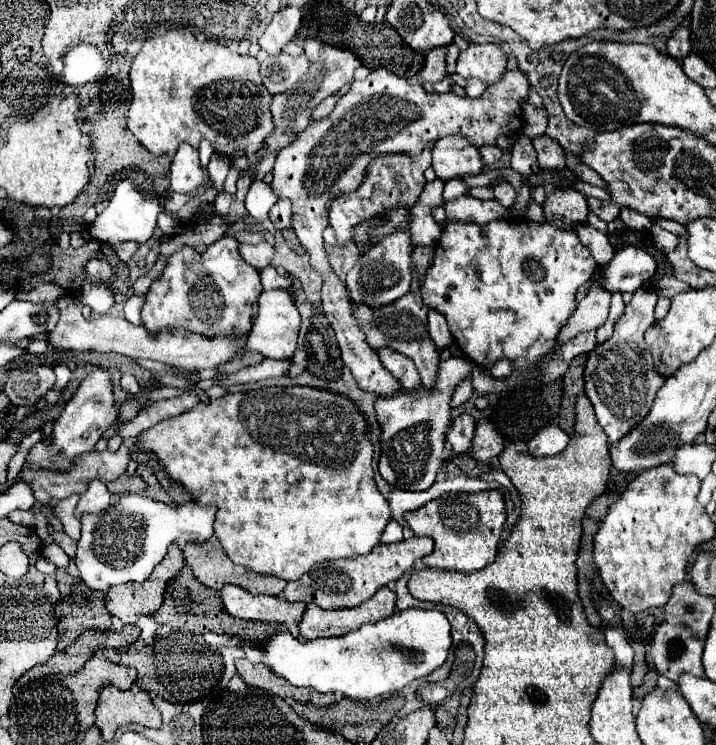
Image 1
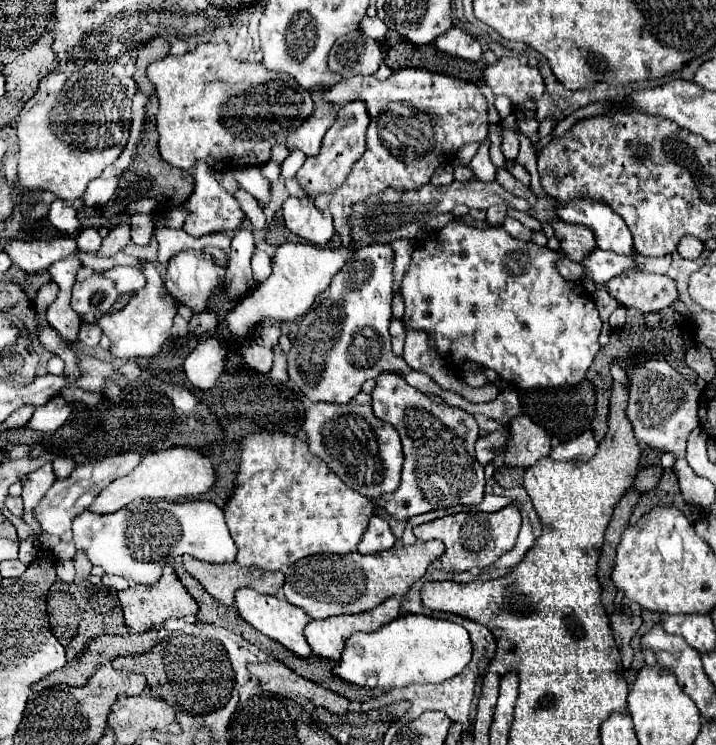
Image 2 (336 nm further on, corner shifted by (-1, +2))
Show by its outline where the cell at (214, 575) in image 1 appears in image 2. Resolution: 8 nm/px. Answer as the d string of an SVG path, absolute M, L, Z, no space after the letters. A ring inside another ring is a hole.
M184 557L182 565L222 605L234 605L234 593L242 587L252 587L264 595L276 595L284 585L284 575L280 571L264 571L260 567L242 567L238 563L212 565L194 557Z

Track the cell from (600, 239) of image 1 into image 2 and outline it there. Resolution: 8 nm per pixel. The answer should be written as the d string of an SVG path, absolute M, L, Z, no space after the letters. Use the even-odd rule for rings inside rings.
M630 271L606 283L608 293L622 307L632 307L642 313L666 309L678 299L676 283L666 275L648 271Z

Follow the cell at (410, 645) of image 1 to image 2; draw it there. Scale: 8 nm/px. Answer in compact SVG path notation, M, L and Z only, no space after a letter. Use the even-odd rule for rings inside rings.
M402 615L374 633L354 633L334 673L354 685L388 691L412 683L442 683L458 675L470 659L470 635L462 625L426 615Z

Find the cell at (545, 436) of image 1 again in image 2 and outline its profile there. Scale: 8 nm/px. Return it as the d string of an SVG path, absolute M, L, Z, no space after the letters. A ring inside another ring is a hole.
M592 431L582 433L574 441L562 443L550 451L550 457L554 461L590 461L598 451L598 443L594 439Z

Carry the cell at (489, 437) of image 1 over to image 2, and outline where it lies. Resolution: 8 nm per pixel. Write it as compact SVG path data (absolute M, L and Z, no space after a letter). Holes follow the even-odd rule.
M520 415L516 417L514 423L508 425L510 429L510 439L508 439L508 447L504 451L504 463L510 465L510 467L532 467L538 459L542 457L548 457L550 453L550 435L540 427L536 425L528 415Z

